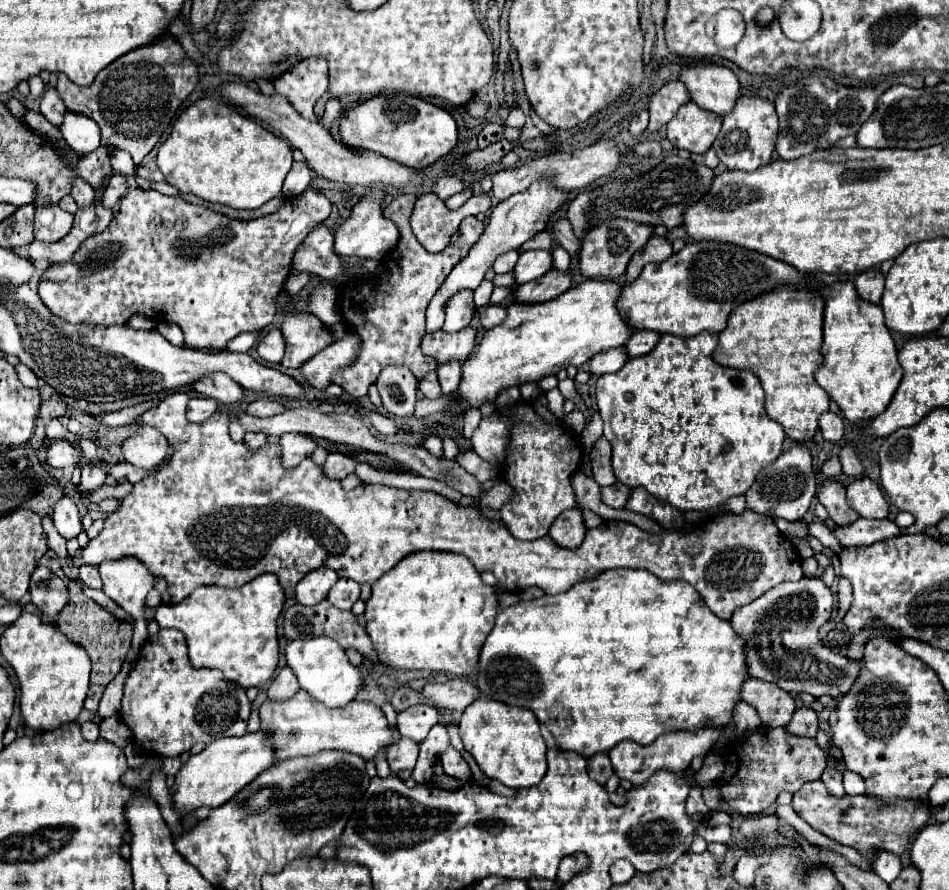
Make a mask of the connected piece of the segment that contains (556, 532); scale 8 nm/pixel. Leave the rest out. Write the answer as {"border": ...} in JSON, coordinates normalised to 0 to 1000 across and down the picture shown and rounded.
{"border":[[[610,571],[595,573],[579,593],[579,602],[583,604],[583,609],[593,616],[610,613],[616,604],[616,598],[619,596],[616,596],[614,580],[612,580]]]}

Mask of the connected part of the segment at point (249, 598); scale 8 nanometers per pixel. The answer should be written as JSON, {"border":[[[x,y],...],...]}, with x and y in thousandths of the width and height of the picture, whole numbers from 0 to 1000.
{"border":[[[277,645],[250,663],[231,658],[208,661],[189,679],[168,681],[163,697],[172,706],[187,706],[195,712],[203,748],[231,751],[239,764],[262,773],[277,771],[292,751],[292,694],[298,679],[300,663],[294,658],[292,647]]]}

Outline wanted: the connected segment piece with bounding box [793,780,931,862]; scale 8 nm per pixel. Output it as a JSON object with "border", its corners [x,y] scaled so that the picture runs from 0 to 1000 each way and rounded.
{"border":[[[865,876],[850,879],[840,892],[836,892],[836,910],[871,942],[901,953],[914,969],[918,969],[926,955],[949,962],[956,955],[958,939],[968,935],[981,917],[979,903],[964,899],[947,899],[937,908],[928,908],[926,899],[918,899],[916,894],[880,897]]]}

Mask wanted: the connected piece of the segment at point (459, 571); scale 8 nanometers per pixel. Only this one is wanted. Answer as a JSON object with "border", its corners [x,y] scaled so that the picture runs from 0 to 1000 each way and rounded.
{"border":[[[446,618],[429,622],[416,638],[401,647],[399,656],[393,656],[393,667],[387,674],[387,710],[404,746],[425,753],[458,753],[475,760],[496,760],[505,744],[507,726],[519,706],[522,692],[526,688],[526,674],[522,658],[507,652],[505,643],[492,629],[492,625],[482,620]]]}

